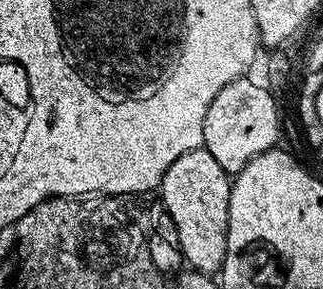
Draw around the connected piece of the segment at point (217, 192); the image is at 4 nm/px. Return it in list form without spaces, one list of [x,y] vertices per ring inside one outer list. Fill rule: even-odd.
[[[205,150],[190,151],[165,173],[161,184],[161,207],[177,225],[183,258],[188,268],[204,273],[215,273],[222,268],[227,252],[227,222],[229,221],[229,197],[232,180],[217,165],[213,153]]]

